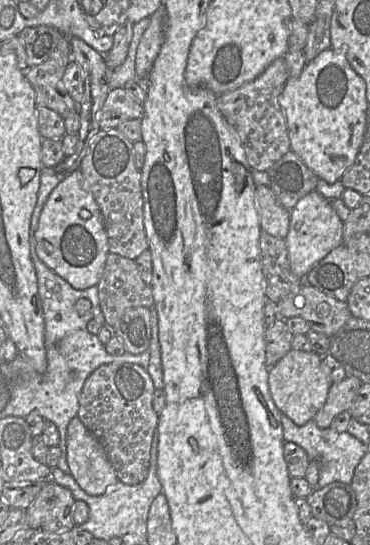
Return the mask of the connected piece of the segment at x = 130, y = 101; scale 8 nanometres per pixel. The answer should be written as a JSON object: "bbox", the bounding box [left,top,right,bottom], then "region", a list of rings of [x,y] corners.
{"bbox":[99,89,143,130],"region":[[[126,89],[110,90],[99,113],[100,130],[115,129],[126,120],[142,119],[143,114],[143,105],[138,103]]]}

